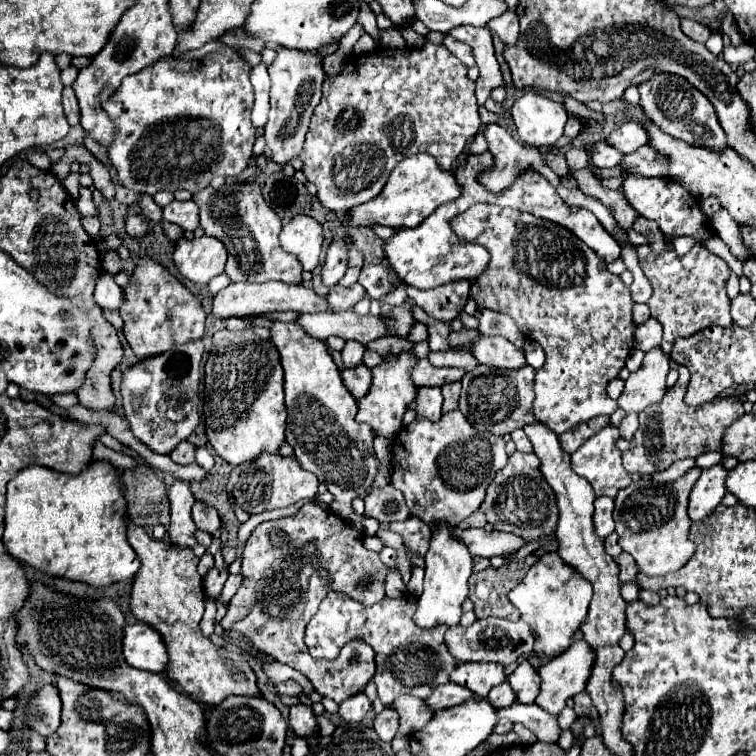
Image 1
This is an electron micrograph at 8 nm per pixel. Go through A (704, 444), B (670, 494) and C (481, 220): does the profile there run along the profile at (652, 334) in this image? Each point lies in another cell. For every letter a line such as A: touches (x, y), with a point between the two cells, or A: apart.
A: apart
B: apart
C: touches (634, 336)

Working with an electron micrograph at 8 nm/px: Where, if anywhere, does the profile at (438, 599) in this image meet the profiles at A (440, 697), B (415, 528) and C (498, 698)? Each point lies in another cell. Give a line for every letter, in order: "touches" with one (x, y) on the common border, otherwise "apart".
A: apart
B: touches (429, 542)
C: apart

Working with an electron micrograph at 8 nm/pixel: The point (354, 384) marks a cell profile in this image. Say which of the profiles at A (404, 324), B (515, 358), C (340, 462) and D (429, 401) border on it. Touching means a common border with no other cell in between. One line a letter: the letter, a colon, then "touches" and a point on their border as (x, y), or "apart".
A: apart
B: apart
C: touches (347, 388)
D: apart

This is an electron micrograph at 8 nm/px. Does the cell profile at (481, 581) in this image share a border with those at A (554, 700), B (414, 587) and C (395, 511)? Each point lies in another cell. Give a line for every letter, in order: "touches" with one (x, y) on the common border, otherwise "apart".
A: apart
B: apart
C: apart

